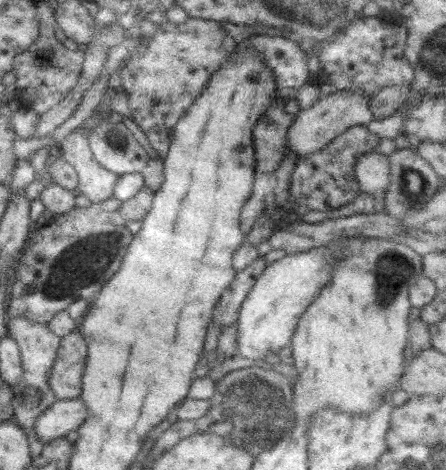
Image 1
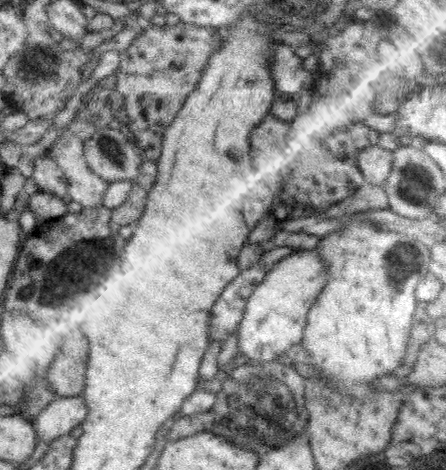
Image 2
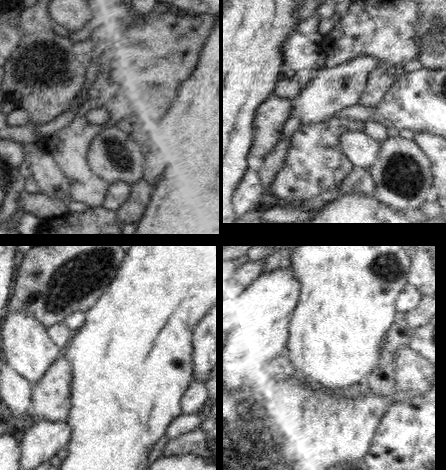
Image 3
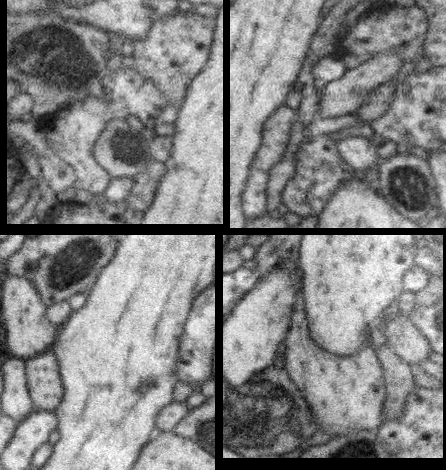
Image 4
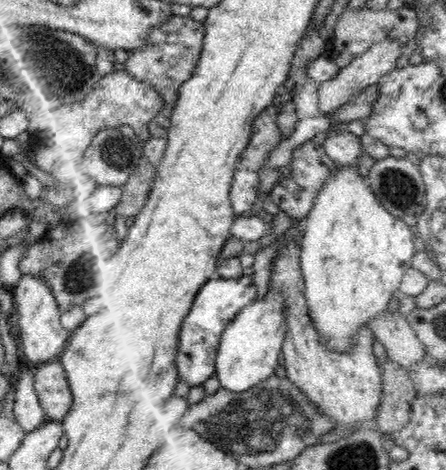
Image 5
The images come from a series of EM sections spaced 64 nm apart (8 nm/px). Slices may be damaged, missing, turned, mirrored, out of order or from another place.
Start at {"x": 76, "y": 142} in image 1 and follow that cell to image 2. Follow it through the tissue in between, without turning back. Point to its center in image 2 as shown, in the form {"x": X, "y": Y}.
{"x": 66, "y": 151}

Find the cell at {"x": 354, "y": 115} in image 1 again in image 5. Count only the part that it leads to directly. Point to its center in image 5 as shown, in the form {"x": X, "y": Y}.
{"x": 366, "y": 71}

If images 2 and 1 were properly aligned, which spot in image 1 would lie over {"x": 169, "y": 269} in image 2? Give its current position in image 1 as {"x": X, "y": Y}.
{"x": 164, "y": 276}

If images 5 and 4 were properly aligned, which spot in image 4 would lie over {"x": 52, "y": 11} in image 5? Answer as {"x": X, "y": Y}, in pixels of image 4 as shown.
{"x": 61, "y": 7}

